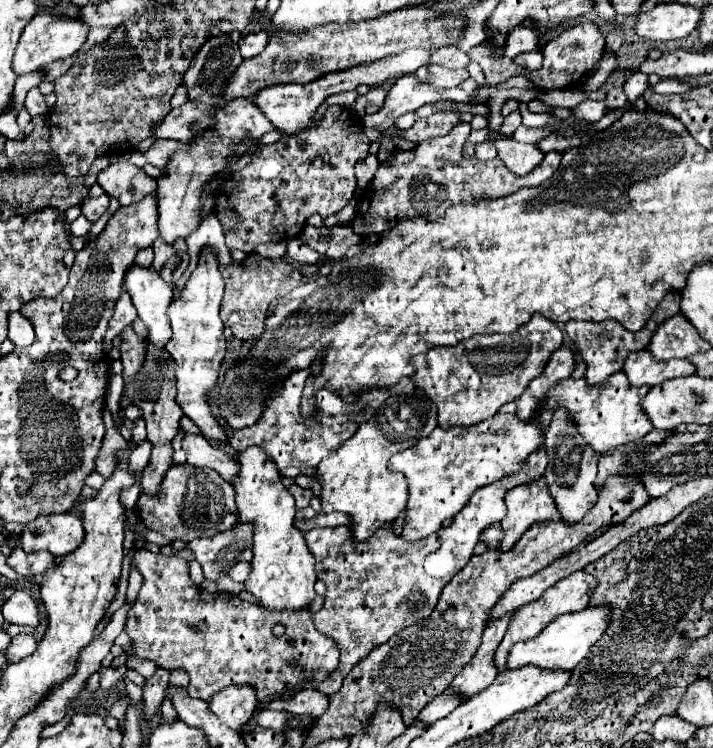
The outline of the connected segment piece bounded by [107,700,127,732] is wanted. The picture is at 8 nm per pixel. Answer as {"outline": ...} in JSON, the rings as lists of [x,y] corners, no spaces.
{"outline":[[[119,700],[113,708],[109,708],[109,710],[107,710],[107,714],[109,714],[109,716],[115,716],[115,718],[119,720],[119,732],[123,732],[123,730],[125,730],[125,728],[123,728],[125,712],[127,712],[127,704],[125,704],[125,700]]]}

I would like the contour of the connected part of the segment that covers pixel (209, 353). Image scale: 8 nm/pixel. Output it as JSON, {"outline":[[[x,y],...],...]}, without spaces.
{"outline":[[[201,254],[199,264],[193,270],[187,286],[177,294],[169,306],[169,320],[173,336],[167,342],[165,350],[171,354],[175,364],[175,386],[177,386],[177,404],[183,414],[195,422],[201,430],[201,436],[211,438],[221,444],[229,444],[225,428],[217,422],[207,402],[207,392],[217,386],[221,362],[225,358],[227,340],[223,336],[223,322],[219,318],[219,304],[223,298],[223,278],[219,272],[215,254]]]}

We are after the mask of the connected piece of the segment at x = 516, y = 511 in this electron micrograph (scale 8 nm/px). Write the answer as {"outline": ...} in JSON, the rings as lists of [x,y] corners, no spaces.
{"outline":[[[545,478],[509,490],[505,494],[505,504],[507,516],[501,520],[501,528],[505,532],[501,550],[511,550],[531,524],[543,520],[561,520],[557,504],[553,504],[549,488],[545,488]]]}

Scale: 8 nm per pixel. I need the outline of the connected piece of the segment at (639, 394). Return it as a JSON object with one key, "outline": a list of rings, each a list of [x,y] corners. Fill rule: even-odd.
{"outline":[[[615,372],[605,382],[589,386],[582,379],[567,378],[563,384],[557,384],[547,394],[547,406],[559,408],[565,404],[569,410],[573,422],[577,424],[577,430],[583,434],[585,442],[599,454],[609,452],[611,448],[617,448],[621,444],[627,444],[631,440],[643,438],[649,430],[653,430],[653,424],[649,424],[649,418],[645,416],[645,410],[641,408],[641,400],[649,392],[649,386],[633,388],[625,376],[625,372]]]}

